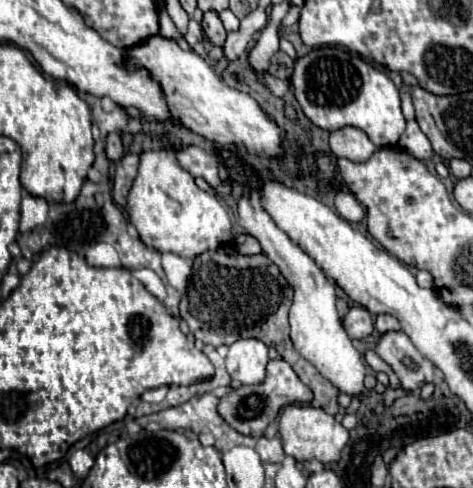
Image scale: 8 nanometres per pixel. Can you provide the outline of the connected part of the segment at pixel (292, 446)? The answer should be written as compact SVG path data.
M290 405L284 409L284 413L280 417L280 437L282 437L282 445L284 445L286 455L290 455L302 463L316 459L324 465L338 461L342 449L350 441L350 433L342 423L338 423L324 409L316 409L310 405L306 405L306 407Z

